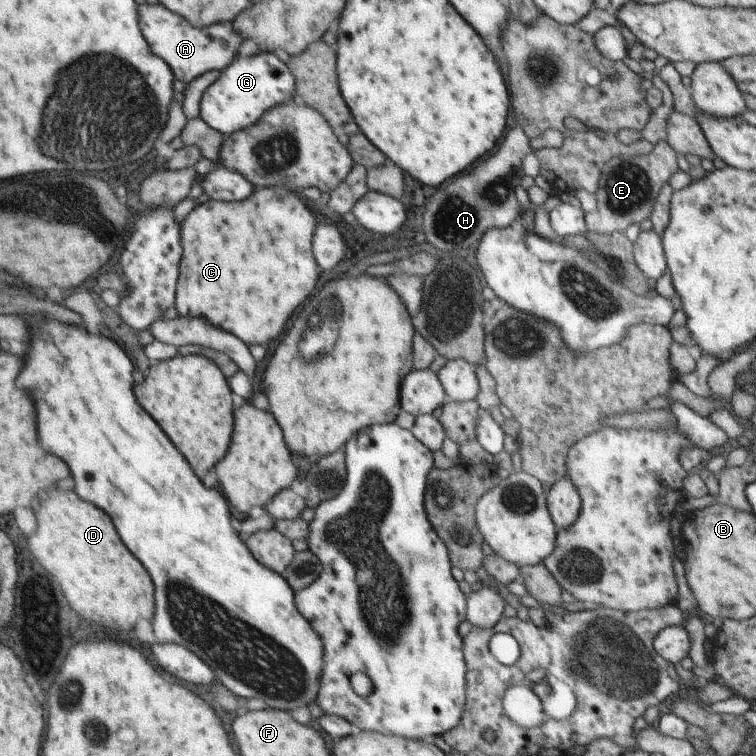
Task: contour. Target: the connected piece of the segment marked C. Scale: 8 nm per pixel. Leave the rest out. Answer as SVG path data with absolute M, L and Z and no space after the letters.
M270 188L256 190L250 200L222 202L209 200L196 206L181 223L182 260L175 290L174 307L179 316L210 318L210 324L224 328L248 346L267 346L276 340L294 310L310 296L318 284L318 270L310 254L310 240L317 227L312 203L304 200L299 192L276 198Z

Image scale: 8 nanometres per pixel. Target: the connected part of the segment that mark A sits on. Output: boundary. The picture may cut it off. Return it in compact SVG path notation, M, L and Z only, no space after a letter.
M138 3L137 7L142 34L144 40L148 41L150 50L170 66L176 79L187 83L211 70L222 72L226 66L230 66L231 59L243 41L233 22L213 24L208 28L194 28L186 18L174 14L161 4Z

